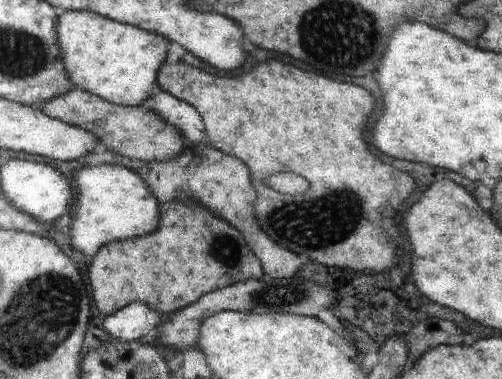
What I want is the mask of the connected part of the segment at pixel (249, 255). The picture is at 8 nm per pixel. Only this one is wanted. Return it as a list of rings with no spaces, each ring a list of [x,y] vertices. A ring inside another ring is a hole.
[[[183,201],[182,203],[161,203],[162,218],[160,228],[144,238],[133,238],[126,242],[108,243],[92,259],[90,266],[90,279],[94,286],[98,308],[102,316],[118,313],[132,303],[138,301],[149,306],[162,316],[181,311],[190,304],[194,304],[200,297],[206,296],[212,291],[246,282],[248,279],[262,279],[262,267],[258,257],[247,245],[236,227],[228,221],[212,214],[206,207],[202,207],[196,201]]]

